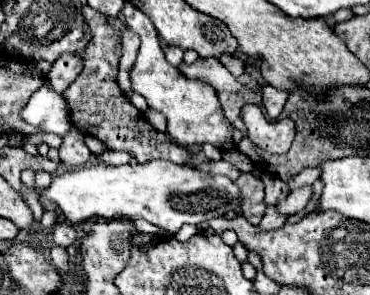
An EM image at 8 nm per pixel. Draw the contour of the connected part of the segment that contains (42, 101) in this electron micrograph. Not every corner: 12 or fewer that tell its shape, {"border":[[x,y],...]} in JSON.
{"border":[[44,83],[22,109],[22,119],[44,133],[70,127],[62,95]]}

